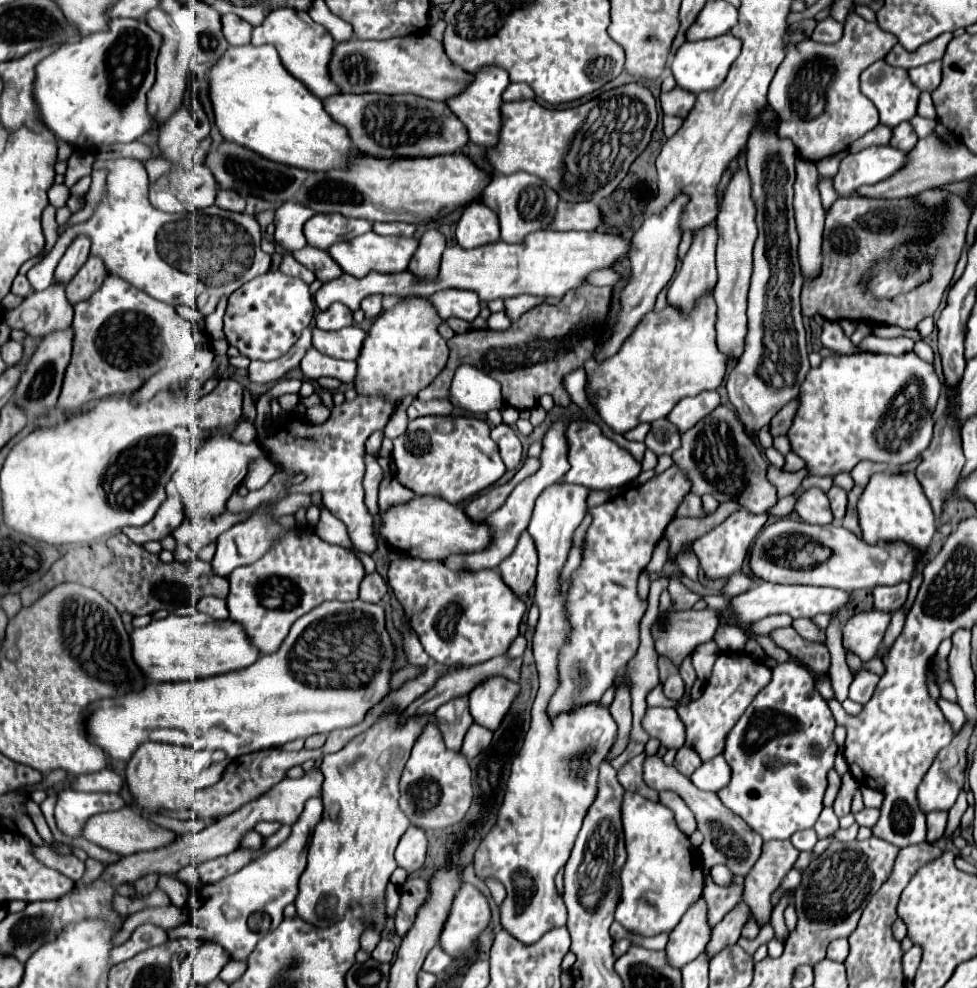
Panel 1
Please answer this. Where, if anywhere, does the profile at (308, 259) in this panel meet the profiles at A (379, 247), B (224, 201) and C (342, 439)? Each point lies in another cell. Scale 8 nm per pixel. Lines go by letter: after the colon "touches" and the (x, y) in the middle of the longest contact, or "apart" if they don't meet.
A: touches (334, 260)
B: apart
C: apart

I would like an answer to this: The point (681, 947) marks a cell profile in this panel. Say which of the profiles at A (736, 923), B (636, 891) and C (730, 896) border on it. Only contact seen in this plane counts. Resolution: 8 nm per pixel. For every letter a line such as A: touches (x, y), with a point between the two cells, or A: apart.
A: touches (709, 939)
B: touches (683, 913)
C: touches (707, 911)

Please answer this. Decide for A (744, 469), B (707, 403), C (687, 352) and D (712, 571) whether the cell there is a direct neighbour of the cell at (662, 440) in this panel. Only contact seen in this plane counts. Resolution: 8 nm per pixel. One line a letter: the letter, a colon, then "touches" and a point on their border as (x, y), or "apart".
A: touches (678, 446)
B: touches (673, 424)
C: touches (657, 419)
D: apart

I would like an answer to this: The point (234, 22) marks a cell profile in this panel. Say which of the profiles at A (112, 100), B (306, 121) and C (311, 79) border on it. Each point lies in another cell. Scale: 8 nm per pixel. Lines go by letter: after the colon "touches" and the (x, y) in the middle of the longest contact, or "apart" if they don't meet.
A: apart
B: touches (239, 45)
C: touches (251, 35)

